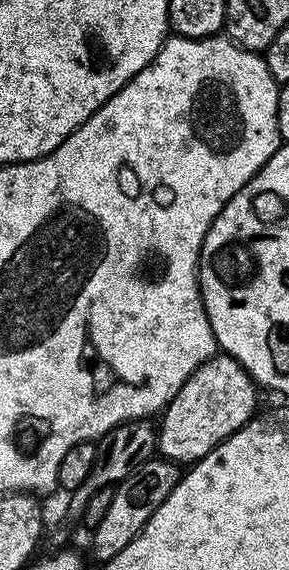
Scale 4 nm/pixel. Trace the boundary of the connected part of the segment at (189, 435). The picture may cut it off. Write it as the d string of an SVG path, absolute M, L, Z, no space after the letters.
M225 355L209 357L162 410L162 422L156 425L157 452L179 466L193 465L249 423L259 408L257 392L253 379L236 359Z

